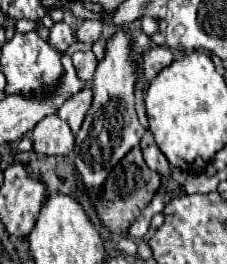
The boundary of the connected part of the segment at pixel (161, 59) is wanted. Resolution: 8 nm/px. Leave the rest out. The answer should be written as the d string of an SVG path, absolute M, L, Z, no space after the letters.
M159 45L159 47L153 47L147 55L143 55L143 63L141 63L141 69L143 69L143 77L147 81L151 81L163 67L167 67L169 63L173 61L173 53Z

